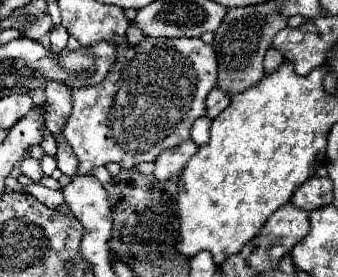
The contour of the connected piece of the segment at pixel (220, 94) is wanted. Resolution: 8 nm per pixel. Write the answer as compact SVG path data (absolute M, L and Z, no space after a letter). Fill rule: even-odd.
M213 88L207 96L207 116L215 118L219 112L223 112L229 106L229 102L231 102L231 96L225 90Z

